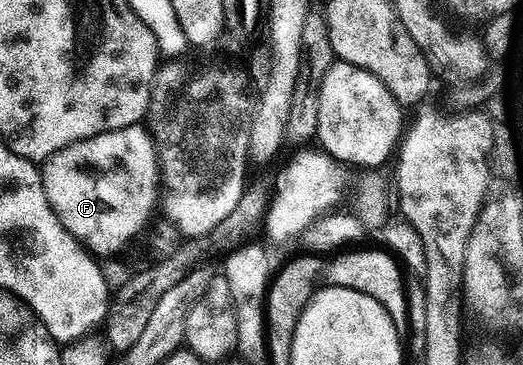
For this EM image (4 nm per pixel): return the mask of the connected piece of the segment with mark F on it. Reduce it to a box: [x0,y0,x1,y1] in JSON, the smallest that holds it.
[40,124,161,258]

